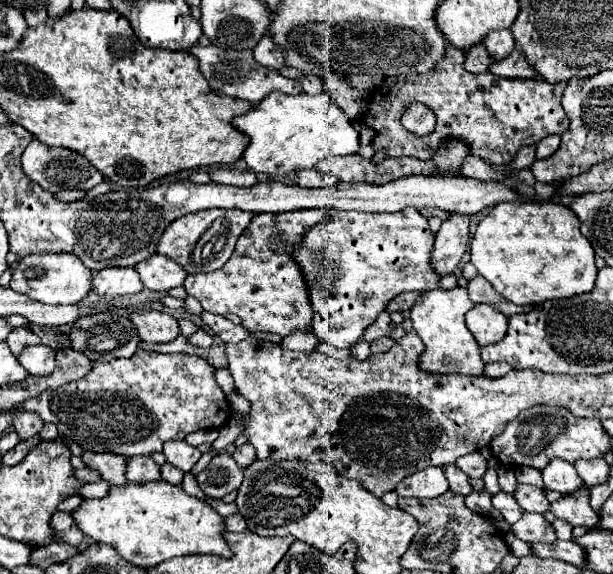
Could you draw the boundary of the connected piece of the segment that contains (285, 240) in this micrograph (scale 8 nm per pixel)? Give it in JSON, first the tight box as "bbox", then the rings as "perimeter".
{"bbox":[185,210,325,336],"perimeter":[[[291,210],[279,214],[255,214],[245,232],[239,236],[229,262],[209,274],[191,274],[185,278],[185,290],[195,296],[203,310],[227,316],[237,314],[249,332],[273,332],[289,336],[295,330],[309,330],[311,302],[305,280],[293,260],[295,242],[303,238],[307,228],[325,216],[323,210]]]}

